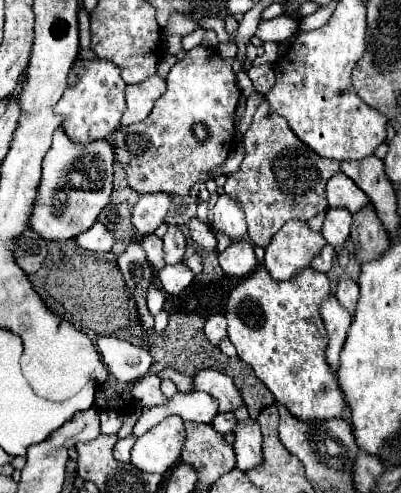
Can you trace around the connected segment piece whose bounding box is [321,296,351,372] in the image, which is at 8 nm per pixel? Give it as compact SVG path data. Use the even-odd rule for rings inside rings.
M333 296L323 300L321 316L323 316L325 328L327 328L327 334L329 334L327 360L329 360L329 366L333 368L333 372L337 372L337 368L339 368L339 354L341 354L341 348L345 344L347 330L351 326L351 316L349 316L349 312L345 312L345 306L341 306L339 300L333 298Z

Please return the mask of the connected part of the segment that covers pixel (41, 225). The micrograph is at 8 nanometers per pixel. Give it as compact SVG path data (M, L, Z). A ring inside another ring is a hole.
M57 128L55 136L53 136L53 148L43 158L43 178L41 178L37 200L33 204L33 212L31 212L31 220L29 220L31 228L45 240L69 240L69 238L75 238L77 234L81 234L81 232L85 232L85 230L89 230L93 226L99 212L109 202L111 190L113 190L113 148L111 148L111 144L107 140L97 140L97 142L89 142L89 144L73 144L67 138L67 134L63 132L63 128ZM73 170L83 172L83 184L81 186L71 184L69 174ZM57 192L63 192L67 198L55 198Z

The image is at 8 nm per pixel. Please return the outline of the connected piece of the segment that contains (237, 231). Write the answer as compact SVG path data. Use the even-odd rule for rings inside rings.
M221 194L219 200L217 200L217 204L213 206L211 230L229 236L233 242L243 240L245 234L247 234L245 212L227 194Z

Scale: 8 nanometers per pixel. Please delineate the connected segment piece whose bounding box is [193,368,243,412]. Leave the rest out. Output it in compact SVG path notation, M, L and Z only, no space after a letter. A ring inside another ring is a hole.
M205 368L203 372L197 372L193 378L193 390L203 390L213 396L219 404L219 412L235 412L239 404L243 404L233 380L217 370Z

